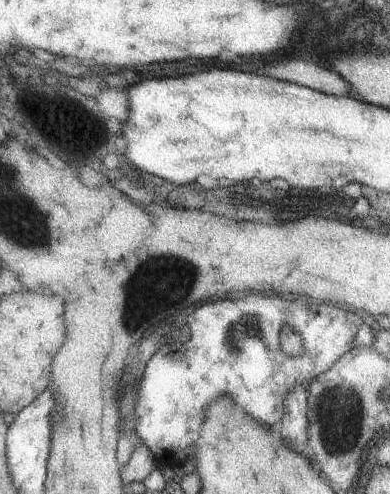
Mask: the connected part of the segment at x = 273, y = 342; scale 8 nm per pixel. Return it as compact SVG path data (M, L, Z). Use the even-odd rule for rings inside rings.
M249 293L249 295L235 295L235 297L227 297L227 299L222 298L219 301L213 301L213 303L203 303L199 309L195 309L186 318L186 325L189 328L190 335L189 339L185 343L176 341L171 344L166 344L161 347L150 357L143 368L142 379L143 379L143 389L139 385L139 391L137 391L137 399L135 399L135 433L137 437L145 444L145 447L156 457L159 463L163 466L172 467L178 466L179 464L185 463L185 461L191 461L193 457L193 449L191 449L191 441L193 441L193 433L191 429L197 429L197 425L201 425L203 421L203 405L209 403L209 399L213 399L215 395L229 395L247 415L251 415L251 419L257 419L261 425L267 425L271 427L281 421L281 416L283 415L283 397L289 393L290 389L293 389L297 383L299 385L306 385L315 379L317 375L325 373L331 369L331 365L343 355L347 353L349 349L353 347L353 339L355 339L355 332L360 328L361 321L357 325L357 317L349 311L341 311L337 309L337 305L331 303L323 303L313 298L302 298L297 301L287 301L287 299L279 299L279 297L263 297L263 295L257 295L257 293ZM289 325L295 333L301 335L301 341L303 341L303 354L299 357L289 357L285 353L281 353L279 349L279 331Z

